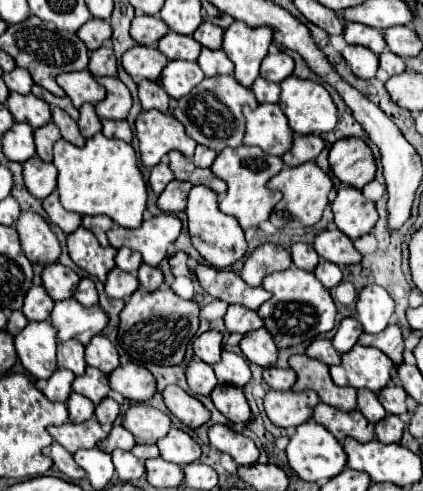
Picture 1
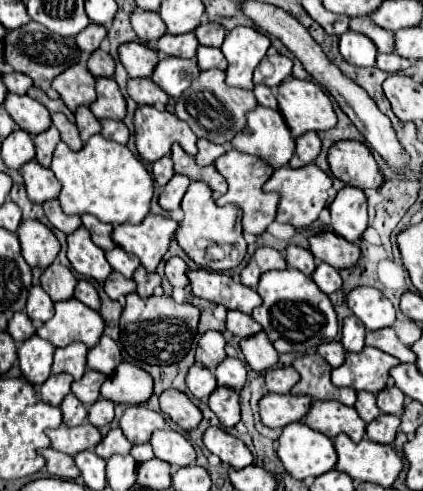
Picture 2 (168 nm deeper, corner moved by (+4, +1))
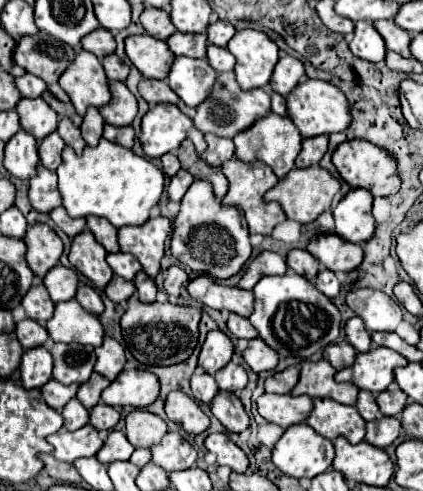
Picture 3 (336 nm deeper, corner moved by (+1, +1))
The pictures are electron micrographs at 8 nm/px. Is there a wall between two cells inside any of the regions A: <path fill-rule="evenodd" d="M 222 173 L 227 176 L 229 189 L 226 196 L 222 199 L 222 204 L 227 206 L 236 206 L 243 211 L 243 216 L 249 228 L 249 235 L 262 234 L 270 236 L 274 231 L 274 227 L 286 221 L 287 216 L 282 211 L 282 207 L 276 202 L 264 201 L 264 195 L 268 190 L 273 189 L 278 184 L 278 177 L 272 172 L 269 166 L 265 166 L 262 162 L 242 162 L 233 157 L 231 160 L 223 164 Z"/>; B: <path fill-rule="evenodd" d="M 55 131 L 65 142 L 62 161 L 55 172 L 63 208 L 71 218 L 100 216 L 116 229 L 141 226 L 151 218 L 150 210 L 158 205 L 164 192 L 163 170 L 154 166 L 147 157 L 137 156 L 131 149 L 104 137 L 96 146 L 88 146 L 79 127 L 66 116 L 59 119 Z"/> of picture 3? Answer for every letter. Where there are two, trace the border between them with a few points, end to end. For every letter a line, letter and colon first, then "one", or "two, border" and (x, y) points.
A: one
B: two, border (87, 145), (80, 154), (68, 145), (65, 147)

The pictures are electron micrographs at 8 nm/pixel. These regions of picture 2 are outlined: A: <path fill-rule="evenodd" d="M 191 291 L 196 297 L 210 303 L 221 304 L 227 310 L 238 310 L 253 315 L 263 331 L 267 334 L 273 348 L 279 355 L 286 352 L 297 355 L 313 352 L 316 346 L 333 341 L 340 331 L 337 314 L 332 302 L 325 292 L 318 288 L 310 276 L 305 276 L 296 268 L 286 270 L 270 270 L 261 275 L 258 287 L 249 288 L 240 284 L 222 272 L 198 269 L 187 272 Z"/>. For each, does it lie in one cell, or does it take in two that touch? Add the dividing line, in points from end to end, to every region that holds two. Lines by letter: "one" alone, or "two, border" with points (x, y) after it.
A: two, border (256, 289), (261, 302), (252, 310), (252, 314)

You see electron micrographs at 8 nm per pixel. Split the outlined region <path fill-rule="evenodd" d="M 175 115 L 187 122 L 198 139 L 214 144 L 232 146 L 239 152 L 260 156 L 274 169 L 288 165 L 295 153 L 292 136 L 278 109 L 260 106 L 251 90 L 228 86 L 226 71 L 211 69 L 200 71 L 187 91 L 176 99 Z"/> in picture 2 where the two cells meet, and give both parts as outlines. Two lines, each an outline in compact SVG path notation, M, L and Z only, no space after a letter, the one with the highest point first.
M211 69L200 71L187 91L176 99L175 115L187 122L198 139L204 138L214 144L230 146L231 140L246 126L246 113L257 108L257 99L251 90L228 86L226 71Z
M257 105L246 113L246 126L234 136L230 146L260 156L276 169L290 162L295 153L295 140L278 109Z

